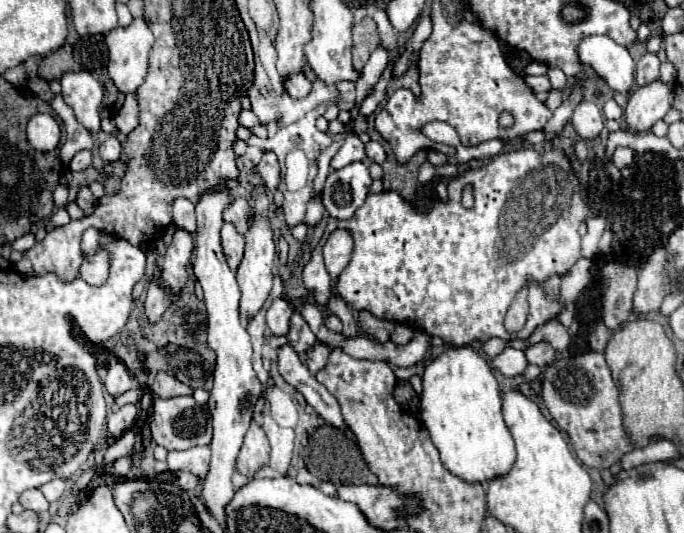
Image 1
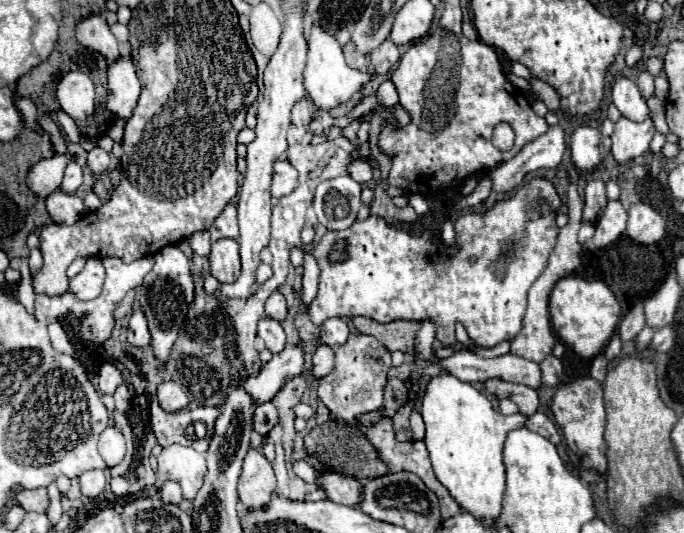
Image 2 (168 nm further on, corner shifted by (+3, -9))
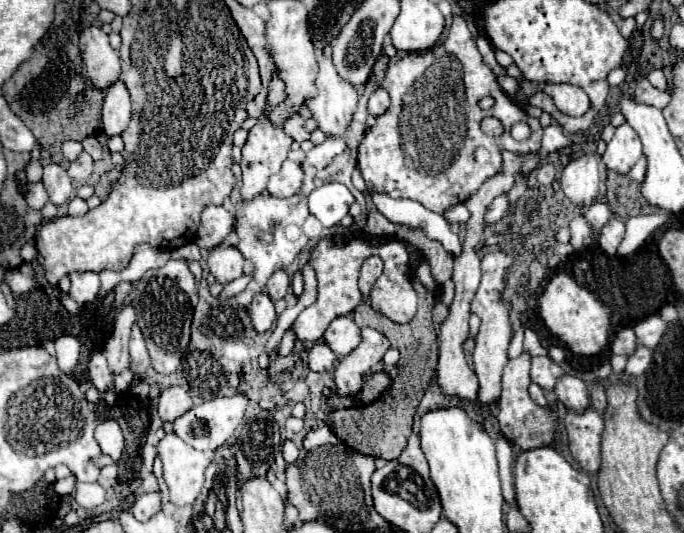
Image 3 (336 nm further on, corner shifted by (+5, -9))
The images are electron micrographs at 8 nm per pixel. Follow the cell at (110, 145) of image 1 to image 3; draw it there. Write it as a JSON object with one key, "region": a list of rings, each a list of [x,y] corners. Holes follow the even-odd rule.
{"region":[[[83,152],[77,162],[71,162],[71,166],[67,168],[67,174],[73,182],[85,182],[91,176],[93,166],[95,166],[93,158],[87,152]]]}

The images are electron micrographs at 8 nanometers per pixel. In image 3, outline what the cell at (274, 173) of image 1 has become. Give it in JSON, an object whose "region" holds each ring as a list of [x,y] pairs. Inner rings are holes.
{"region":[[[285,160],[281,170],[269,178],[267,190],[275,198],[291,198],[301,192],[303,186],[303,170],[299,164]]]}

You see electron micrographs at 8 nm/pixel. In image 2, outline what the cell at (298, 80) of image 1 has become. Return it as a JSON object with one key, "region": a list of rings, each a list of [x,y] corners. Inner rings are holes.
{"region":[[[307,98],[299,100],[299,102],[293,106],[291,122],[293,122],[295,126],[303,126],[303,124],[309,124],[309,122],[311,122],[311,102],[309,102]]]}

